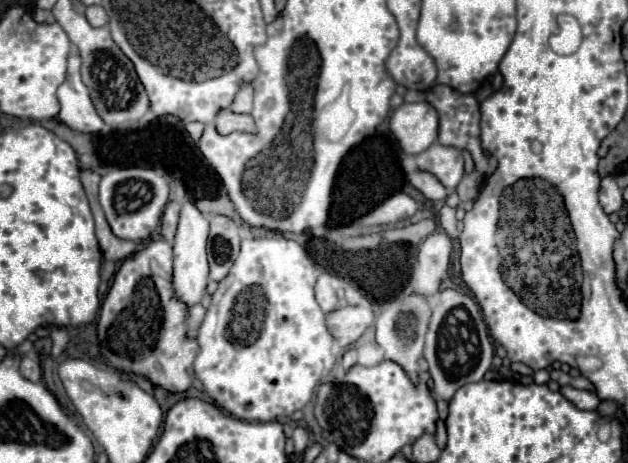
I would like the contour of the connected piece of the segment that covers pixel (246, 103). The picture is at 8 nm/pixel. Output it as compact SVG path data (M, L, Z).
M245 85L237 93L237 97L235 97L235 101L231 103L229 109L233 113L251 113L253 111L253 87L251 85Z

